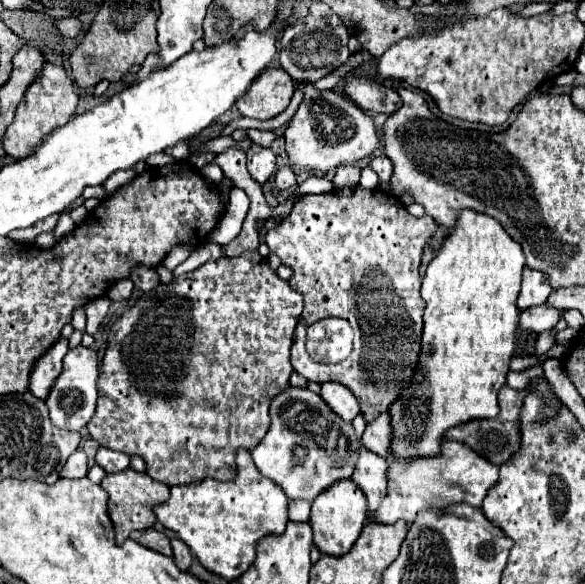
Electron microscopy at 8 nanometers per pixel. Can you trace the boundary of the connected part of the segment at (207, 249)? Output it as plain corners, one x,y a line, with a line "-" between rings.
203,244
199,248
195,248
191,252
191,256
185,262
181,262
179,268
173,270
173,274
175,276
181,276
185,272
193,272
201,264
205,264
209,260
219,260
219,258
223,258
223,246
219,246
219,244

